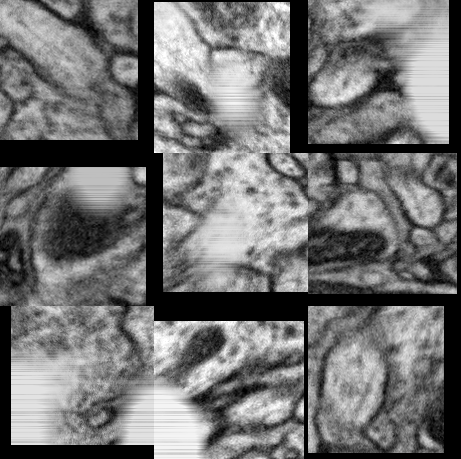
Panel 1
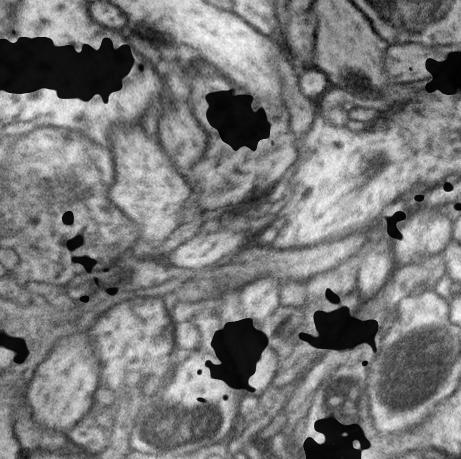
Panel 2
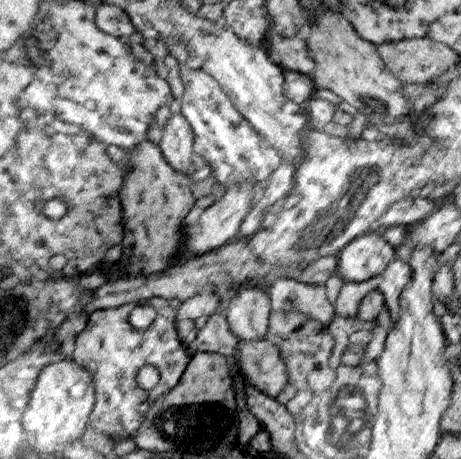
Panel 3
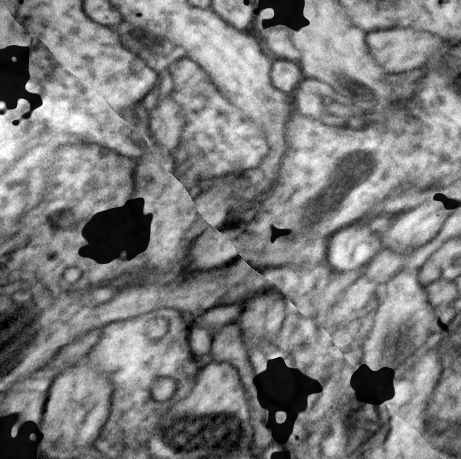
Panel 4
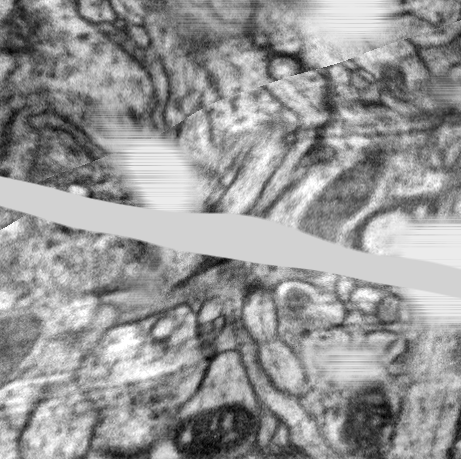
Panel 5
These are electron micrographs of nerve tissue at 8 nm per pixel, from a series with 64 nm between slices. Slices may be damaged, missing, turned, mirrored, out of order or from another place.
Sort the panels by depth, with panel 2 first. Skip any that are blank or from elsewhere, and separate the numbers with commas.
2, 1, 4, 3, 5

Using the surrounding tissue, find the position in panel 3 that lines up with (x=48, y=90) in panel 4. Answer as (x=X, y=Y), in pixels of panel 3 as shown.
(x=35, y=78)

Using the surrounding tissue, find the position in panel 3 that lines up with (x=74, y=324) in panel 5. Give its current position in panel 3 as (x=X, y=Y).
(x=60, y=305)

